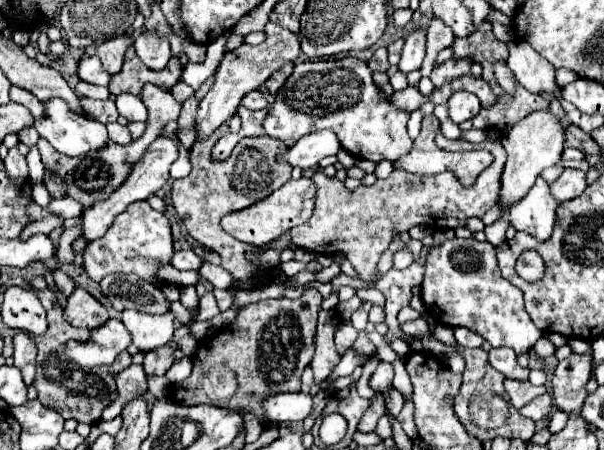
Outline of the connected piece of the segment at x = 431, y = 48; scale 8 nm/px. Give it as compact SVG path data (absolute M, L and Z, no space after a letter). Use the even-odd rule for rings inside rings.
M440 18L430 20L426 34L428 34L428 44L426 44L426 58L420 68L422 76L430 76L438 52L452 46L452 42L454 42L454 32L450 30L450 26L444 26L444 22Z

